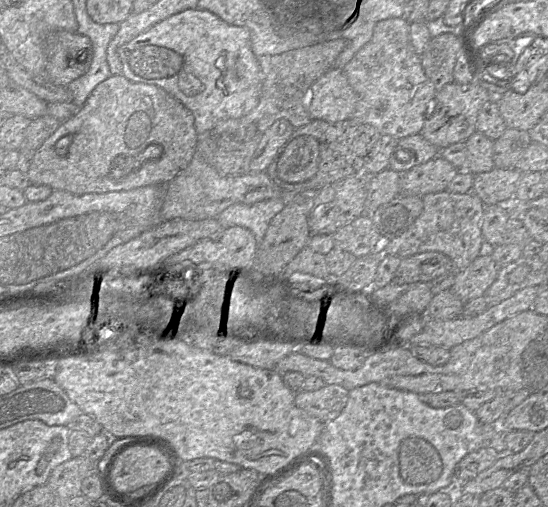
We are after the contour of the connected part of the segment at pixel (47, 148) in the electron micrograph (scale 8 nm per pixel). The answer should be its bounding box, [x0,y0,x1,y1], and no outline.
[27,74,200,195]

